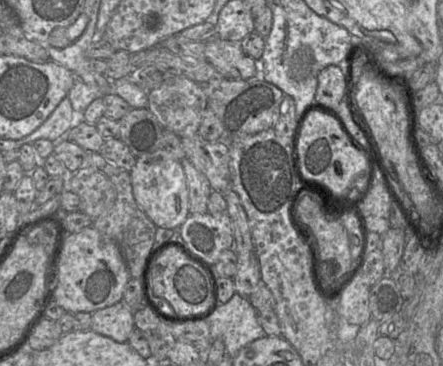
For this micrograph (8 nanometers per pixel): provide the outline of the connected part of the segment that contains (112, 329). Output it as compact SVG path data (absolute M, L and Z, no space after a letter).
M123 301L91 314L91 330L116 342L126 343L134 329L133 312Z

